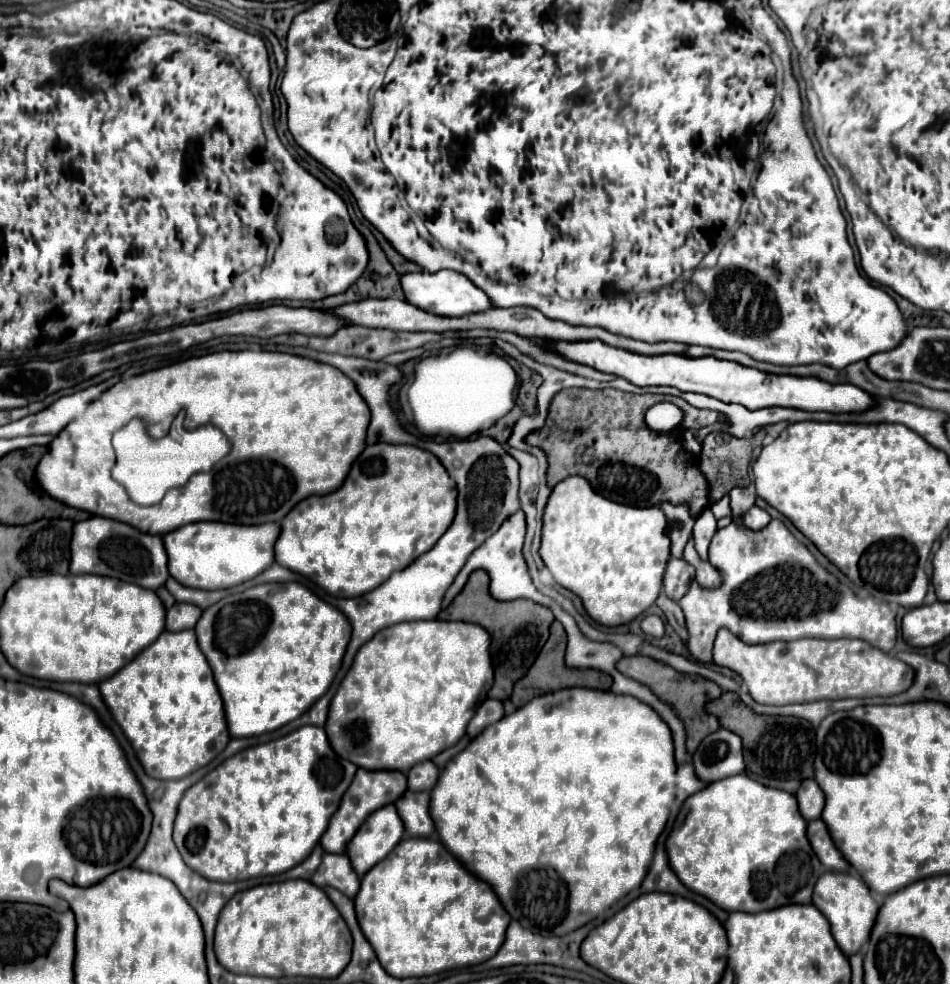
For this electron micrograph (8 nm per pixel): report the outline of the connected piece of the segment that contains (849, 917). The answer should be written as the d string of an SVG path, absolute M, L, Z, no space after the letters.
M828 871L828 873L820 875L820 879L814 887L812 903L830 921L832 935L834 935L838 947L848 957L858 953L862 949L862 945L870 939L872 929L876 925L878 911L880 911L880 905L870 895L870 889L866 887L866 883L850 873L830 873Z

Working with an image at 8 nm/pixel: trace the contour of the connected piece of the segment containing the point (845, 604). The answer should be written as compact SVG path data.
M772 519L760 531L730 523L716 531L708 555L722 583L706 589L694 581L684 599L678 601L690 633L688 651L696 661L712 661L712 643L720 627L728 627L744 643L794 641L800 637L854 637L882 651L892 651L896 643L896 613L890 605L856 597L848 585L840 583L838 577L814 559L806 545L780 519Z

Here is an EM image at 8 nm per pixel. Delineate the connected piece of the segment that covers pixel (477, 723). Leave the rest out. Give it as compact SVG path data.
M486 699L486 701L478 707L476 715L472 717L472 721L470 721L470 725L468 725L468 735L470 735L470 737L480 735L488 725L500 721L502 717L504 717L504 705L502 705L502 701L498 701L498 699Z

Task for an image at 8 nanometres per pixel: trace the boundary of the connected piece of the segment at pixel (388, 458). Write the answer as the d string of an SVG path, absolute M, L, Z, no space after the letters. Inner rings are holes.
M374 443L368 445L362 455L354 461L352 471L348 475L348 479L344 481L344 485L328 495L312 495L304 501L300 501L284 519L282 519L282 533L276 541L276 563L280 563L282 567L288 567L290 571L296 571L304 577L308 577L310 581L314 581L316 585L320 585L324 591L328 591L330 595L336 597L356 597L356 595L364 595L372 589L376 589L380 583L384 583L388 579L388 575L392 575L394 571L400 571L404 567L408 567L408 563L412 563L416 557L420 557L422 553L430 551L436 541L448 531L448 527L452 525L452 519L456 517L456 505L458 505L458 487L454 483L454 479L450 477L450 473L446 471L446 467L440 463L440 459L436 455L432 455L426 449L420 449L416 445L392 445L392 443Z

